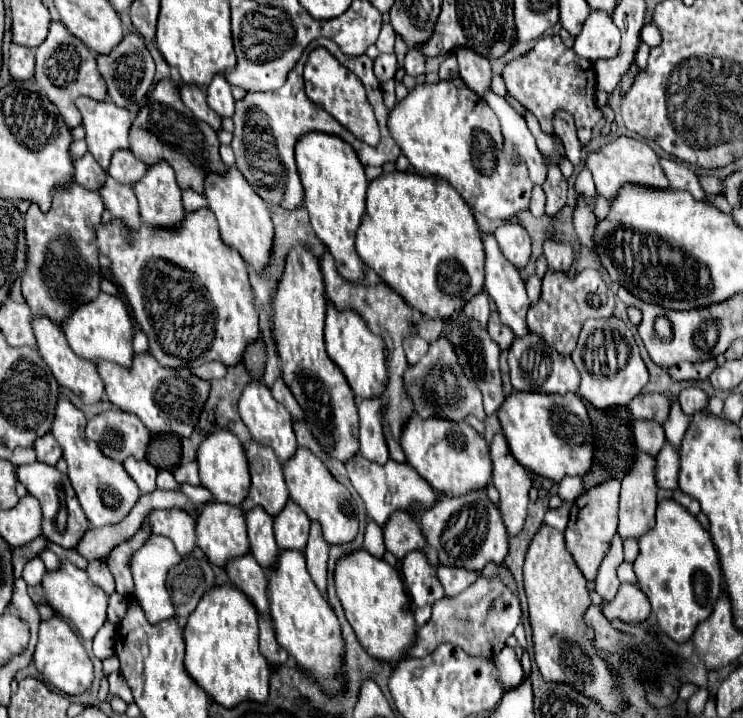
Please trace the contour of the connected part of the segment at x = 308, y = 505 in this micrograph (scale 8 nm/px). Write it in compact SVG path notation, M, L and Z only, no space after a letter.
M299 448L293 460L283 466L283 472L289 488L289 498L301 506L301 510L309 516L311 522L321 524L323 536L329 544L347 544L355 540L359 528L357 504L351 492L331 476L327 466L315 454L311 454L307 448Z

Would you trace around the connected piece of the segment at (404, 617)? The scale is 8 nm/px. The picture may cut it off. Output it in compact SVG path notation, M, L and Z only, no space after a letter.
M365 550L353 552L337 562L335 588L345 610L345 618L355 630L359 644L377 660L403 660L407 656L407 650L415 644L417 624L413 618L413 604L403 588L397 570Z

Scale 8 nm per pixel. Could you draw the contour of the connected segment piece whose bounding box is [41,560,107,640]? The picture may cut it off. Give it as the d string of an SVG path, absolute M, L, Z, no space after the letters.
M65 560L63 566L57 572L47 572L45 574L45 580L43 580L41 586L43 586L45 594L47 594L49 604L77 628L81 638L83 640L93 640L97 630L107 620L107 616L105 616L107 594L87 576L87 572Z

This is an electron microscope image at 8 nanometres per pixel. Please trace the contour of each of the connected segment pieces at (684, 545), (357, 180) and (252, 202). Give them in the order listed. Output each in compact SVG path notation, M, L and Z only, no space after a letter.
M661 500L657 506L657 522L645 536L639 538L639 548L641 552L635 560L635 574L639 580L639 588L651 602L651 612L657 618L659 630L679 644L687 642L693 636L697 624L709 618L721 594L721 566L709 532L679 502Z
M309 132L301 136L295 146L295 158L305 188L305 208L309 212L313 232L335 258L335 268L341 278L347 282L361 282L367 266L355 250L355 232L365 212L367 178L363 164L357 160L357 154L347 142L323 132Z
M235 166L229 168L227 176L211 174L205 178L205 198L219 222L221 240L227 246L235 248L241 254L241 258L251 268L255 268L257 274L261 274L269 266L269 258L273 254L273 242L275 242L273 222L267 204L253 192L253 188L249 188L249 184L245 184L245 178L241 176L241 172L237 172Z

